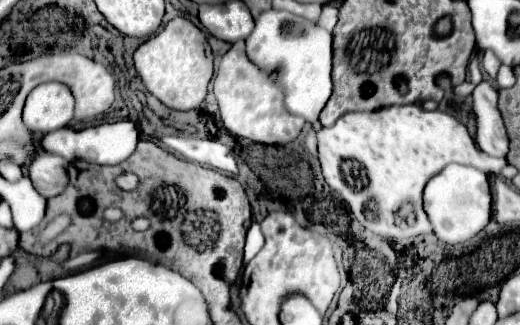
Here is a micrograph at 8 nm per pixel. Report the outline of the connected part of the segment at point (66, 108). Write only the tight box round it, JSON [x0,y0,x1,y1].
[24,82,74,134]

